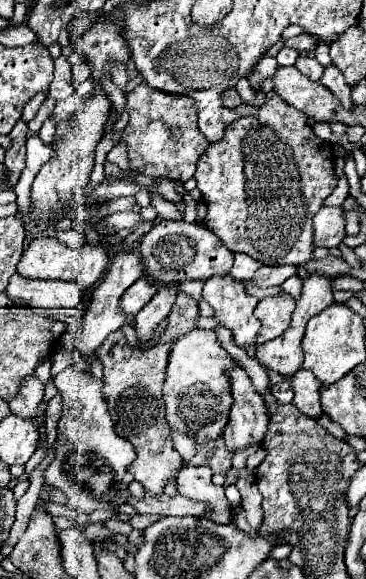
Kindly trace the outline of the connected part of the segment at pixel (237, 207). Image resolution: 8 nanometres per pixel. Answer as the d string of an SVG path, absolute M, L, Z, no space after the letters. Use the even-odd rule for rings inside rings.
M270 97L252 115L232 121L224 137L210 143L204 155L198 159L194 179L208 205L204 225L216 233L216 237L232 251L246 253L262 265L298 265L308 263L314 251L314 227L312 217L324 205L324 199L336 187L334 175L334 147L314 135L308 125L308 117L294 107L286 105L280 97Z

